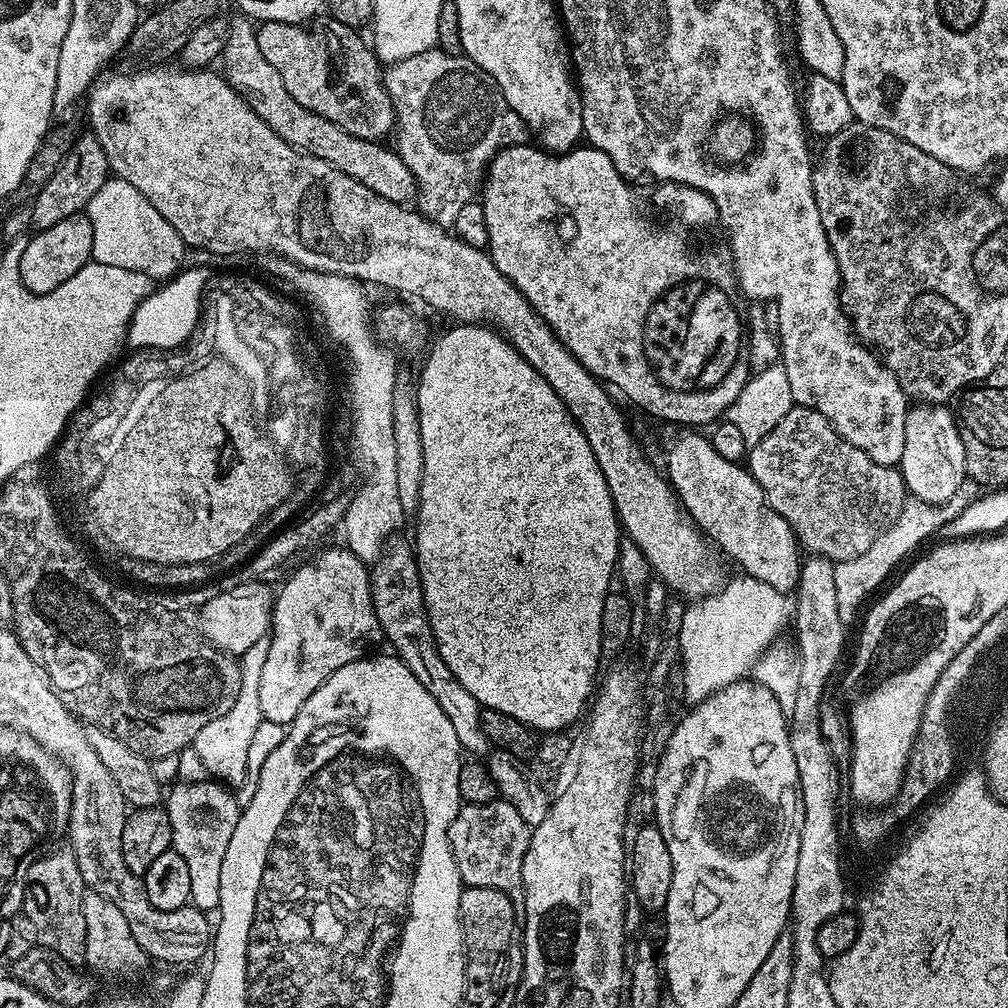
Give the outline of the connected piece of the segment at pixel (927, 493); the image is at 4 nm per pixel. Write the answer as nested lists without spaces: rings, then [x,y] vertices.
[[[923,402],[909,407],[906,418],[906,446],[902,446],[902,458],[898,467],[904,476],[905,489],[915,499],[928,505],[941,506],[964,488],[964,443],[953,409],[951,412],[948,406]]]

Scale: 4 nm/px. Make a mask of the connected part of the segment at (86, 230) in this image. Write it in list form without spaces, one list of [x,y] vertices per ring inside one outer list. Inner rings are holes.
[[[75,212],[70,218],[62,218],[62,222],[39,229],[35,235],[29,244],[25,243],[22,247],[20,280],[36,296],[62,286],[92,260],[94,232],[90,230],[90,218],[84,212]]]

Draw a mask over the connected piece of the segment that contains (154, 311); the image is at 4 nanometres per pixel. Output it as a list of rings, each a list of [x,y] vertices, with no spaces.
[[[198,266],[187,267],[171,280],[153,289],[138,306],[128,324],[127,345],[131,349],[173,351],[183,347],[192,337],[202,317],[202,294],[211,283],[212,273]]]

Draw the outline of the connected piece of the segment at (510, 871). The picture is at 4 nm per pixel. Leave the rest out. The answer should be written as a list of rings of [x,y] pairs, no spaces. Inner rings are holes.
[[[503,798],[485,804],[464,804],[448,831],[448,841],[454,854],[454,862],[458,866],[461,885],[469,888],[489,888],[502,890],[510,898],[514,906],[514,914],[523,918],[526,914],[526,894],[522,882],[522,862],[526,858],[528,843],[532,837],[532,828],[522,820],[522,815]]]

